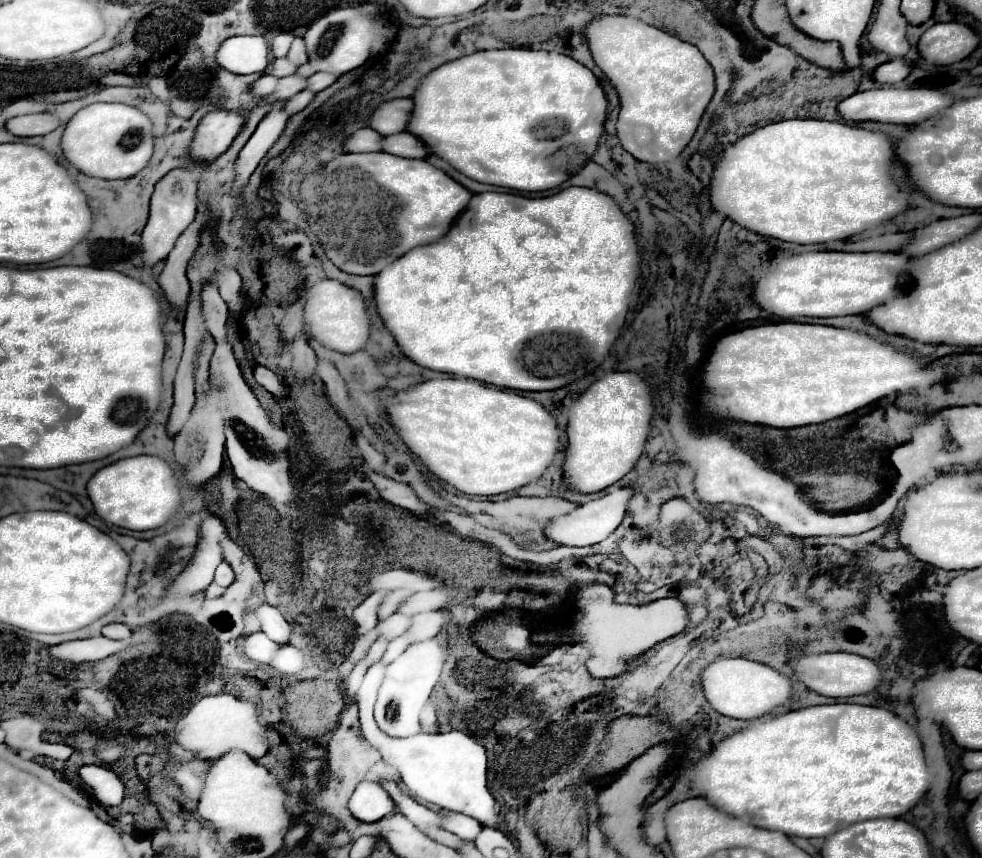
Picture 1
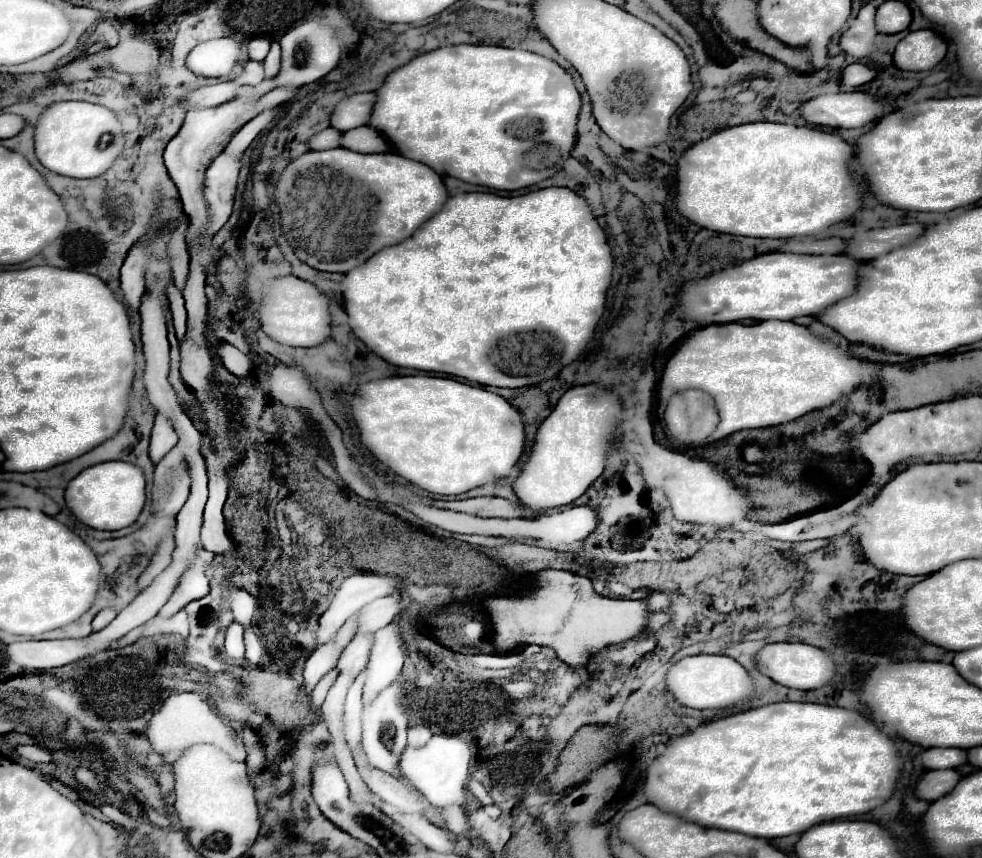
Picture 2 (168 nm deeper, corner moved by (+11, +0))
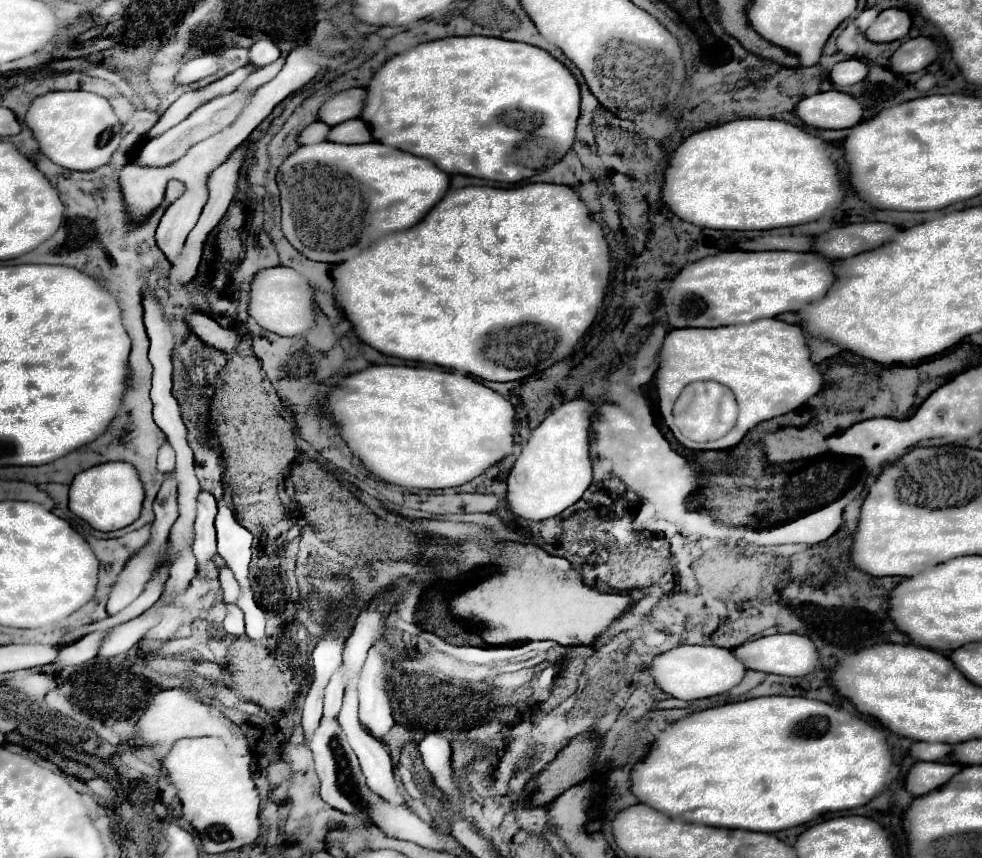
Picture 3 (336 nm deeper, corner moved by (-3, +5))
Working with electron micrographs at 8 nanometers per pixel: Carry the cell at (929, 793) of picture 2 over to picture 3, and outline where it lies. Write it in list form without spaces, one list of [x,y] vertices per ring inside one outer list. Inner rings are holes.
[[[916,762],[906,776],[906,790],[914,796],[928,794],[930,790],[948,782],[960,770],[958,764],[940,762]]]

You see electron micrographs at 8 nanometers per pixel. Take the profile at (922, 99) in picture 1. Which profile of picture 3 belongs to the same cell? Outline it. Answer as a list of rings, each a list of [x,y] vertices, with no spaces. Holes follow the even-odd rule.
[[[818,92],[796,104],[798,118],[810,128],[852,128],[862,120],[862,106],[844,92]]]

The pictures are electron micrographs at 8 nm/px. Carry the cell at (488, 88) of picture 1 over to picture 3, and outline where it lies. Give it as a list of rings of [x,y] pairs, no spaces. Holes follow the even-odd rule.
[[[452,36],[452,38],[440,38],[432,42],[418,44],[414,48],[408,48],[392,58],[388,58],[372,76],[368,82],[366,98],[364,98],[364,110],[360,112],[360,120],[364,120],[372,132],[372,138],[386,146],[424,146],[424,158],[434,160],[440,170],[446,174],[466,174],[476,176],[484,180],[494,182],[520,182],[526,180],[556,162],[564,158],[564,154],[572,148],[574,136],[576,136],[576,120],[580,114],[580,88],[574,76],[566,66],[562,66],[556,58],[552,58],[546,50],[524,44],[524,42],[510,42],[502,38],[486,38],[486,36]]]

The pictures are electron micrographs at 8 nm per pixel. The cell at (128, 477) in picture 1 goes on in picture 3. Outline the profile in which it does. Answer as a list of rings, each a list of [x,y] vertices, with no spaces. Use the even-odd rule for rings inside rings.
[[[106,462],[100,466],[92,466],[80,474],[70,484],[68,492],[68,508],[94,530],[110,532],[120,530],[132,524],[140,516],[140,508],[144,502],[144,488],[138,478],[138,472],[128,462]]]

